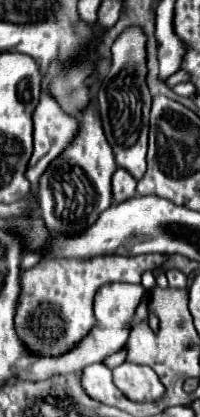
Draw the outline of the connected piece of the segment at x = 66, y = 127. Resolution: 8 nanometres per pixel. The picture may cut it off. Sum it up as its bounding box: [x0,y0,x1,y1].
[26,91,78,185]

